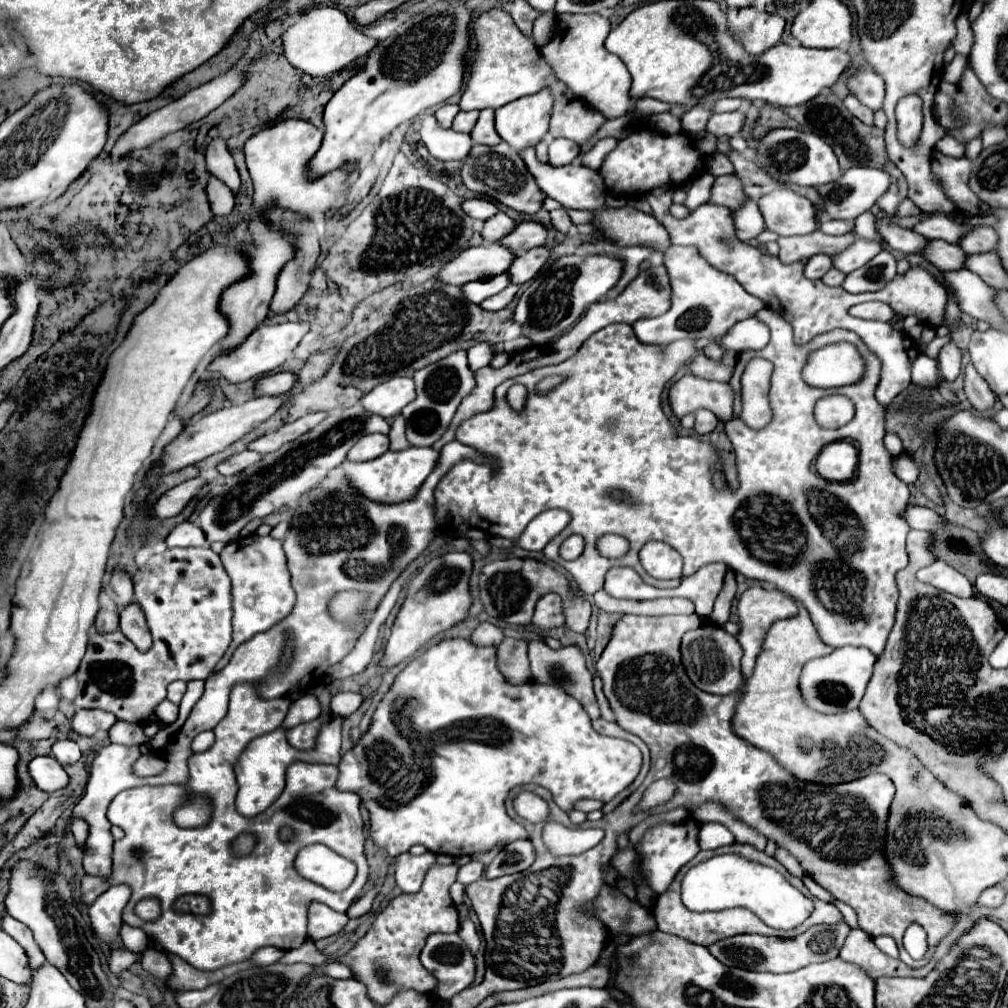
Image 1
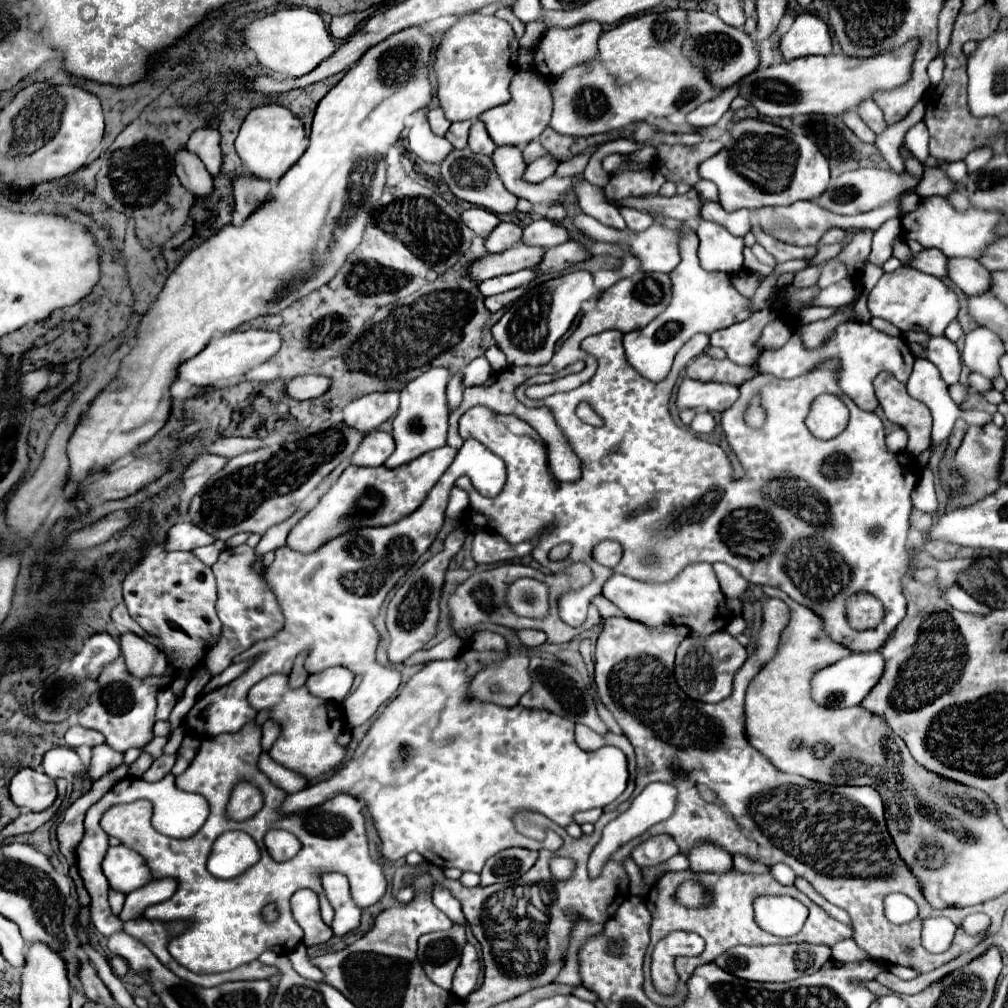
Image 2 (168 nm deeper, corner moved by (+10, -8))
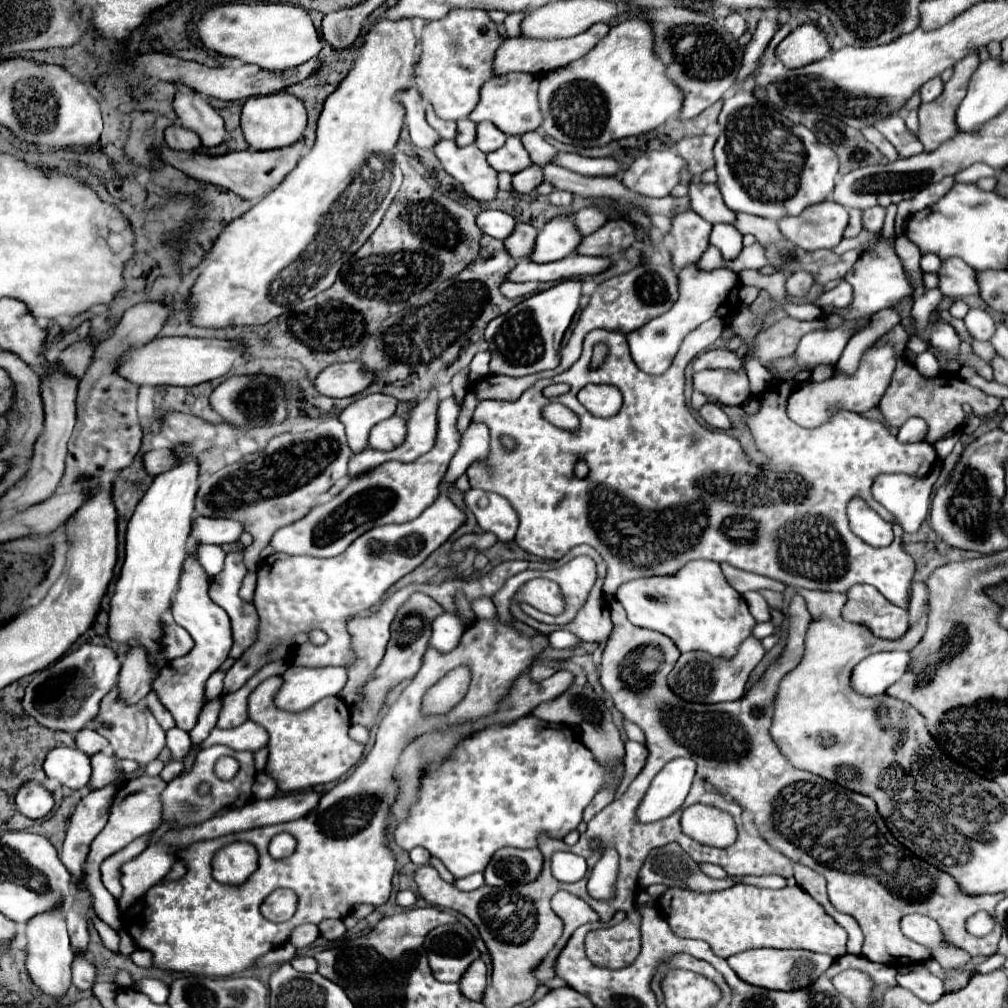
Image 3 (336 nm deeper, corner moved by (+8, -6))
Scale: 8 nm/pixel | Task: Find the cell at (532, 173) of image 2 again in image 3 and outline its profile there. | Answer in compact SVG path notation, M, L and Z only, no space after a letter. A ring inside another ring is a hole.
M530 166L518 174L512 174L512 188L518 194L530 194L536 190L536 186L542 182L542 170L540 166Z

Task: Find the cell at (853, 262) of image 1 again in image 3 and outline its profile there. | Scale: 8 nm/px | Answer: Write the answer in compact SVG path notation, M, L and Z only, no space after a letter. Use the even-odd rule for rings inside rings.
M872 206L864 210L864 228L868 232L880 232L884 224L884 216L886 216L886 208L882 206Z

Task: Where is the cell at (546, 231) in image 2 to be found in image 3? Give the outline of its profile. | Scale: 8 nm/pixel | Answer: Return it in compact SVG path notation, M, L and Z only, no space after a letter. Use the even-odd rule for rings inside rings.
M590 206L590 208L582 208L580 212L576 212L574 220L576 220L578 230L588 236L588 234L596 232L602 224L606 224L608 216L602 210L598 210L596 206Z

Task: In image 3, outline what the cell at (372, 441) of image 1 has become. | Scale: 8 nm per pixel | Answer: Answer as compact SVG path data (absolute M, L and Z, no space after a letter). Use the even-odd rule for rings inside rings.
M392 416L372 428L368 446L374 450L392 450L398 444L402 444L404 438L406 438L406 420Z

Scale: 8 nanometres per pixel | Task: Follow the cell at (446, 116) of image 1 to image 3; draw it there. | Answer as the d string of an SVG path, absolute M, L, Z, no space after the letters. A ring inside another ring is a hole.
M428 104L426 106L426 120L428 124L440 134L440 138L448 138L448 140L454 140L456 138L456 122L450 122L450 120L442 120L434 114L434 108Z

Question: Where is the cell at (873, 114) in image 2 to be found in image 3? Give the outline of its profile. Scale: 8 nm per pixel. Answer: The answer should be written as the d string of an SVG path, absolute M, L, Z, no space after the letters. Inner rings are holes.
M892 114L884 120L876 122L876 128L892 142L892 146L898 150L900 158L910 158L914 154L920 154L924 148L914 132L910 132L904 124L904 120L898 114Z

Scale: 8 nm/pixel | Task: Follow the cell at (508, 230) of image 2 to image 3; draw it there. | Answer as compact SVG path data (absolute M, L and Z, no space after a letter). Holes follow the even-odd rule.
M516 224L514 232L504 240L504 246L514 258L528 258L534 250L536 236L538 230L532 228L530 224Z

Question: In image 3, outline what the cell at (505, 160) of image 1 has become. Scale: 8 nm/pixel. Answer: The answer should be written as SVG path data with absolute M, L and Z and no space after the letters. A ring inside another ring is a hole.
M440 138L432 152L444 170L456 178L476 200L492 200L498 192L498 172L486 162L486 154L476 144L458 148L454 140Z

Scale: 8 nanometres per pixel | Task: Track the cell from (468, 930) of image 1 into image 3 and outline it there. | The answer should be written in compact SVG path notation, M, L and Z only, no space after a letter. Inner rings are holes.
M478 958L470 964L466 974L460 980L460 990L470 1000L480 1000L486 990L486 964Z

